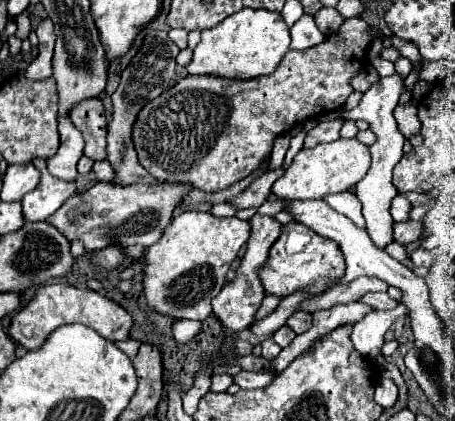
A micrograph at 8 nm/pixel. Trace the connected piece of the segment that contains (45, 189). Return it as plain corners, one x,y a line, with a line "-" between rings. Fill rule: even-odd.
34,160
34,166
40,170
38,188
34,188
22,198
24,218
28,222
46,220
64,204
66,198
70,198
78,190
76,180
68,182
68,180
58,180
56,176
50,176
44,160

